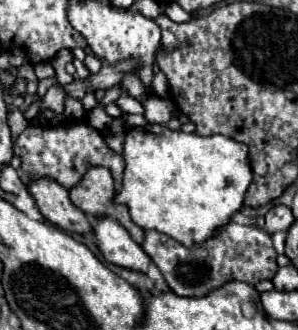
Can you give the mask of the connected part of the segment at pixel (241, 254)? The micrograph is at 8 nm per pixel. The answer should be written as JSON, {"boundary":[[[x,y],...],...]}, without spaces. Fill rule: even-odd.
{"boundary":[[[227,223],[219,235],[193,247],[185,247],[163,233],[145,231],[143,249],[165,275],[169,289],[181,297],[207,297],[211,291],[223,287],[229,281],[257,285],[263,279],[273,279],[273,273],[279,269],[275,261],[277,251],[271,237],[259,227],[247,227],[239,223]]]}

